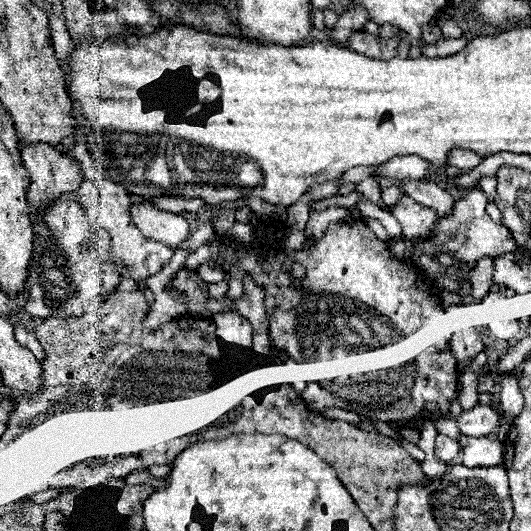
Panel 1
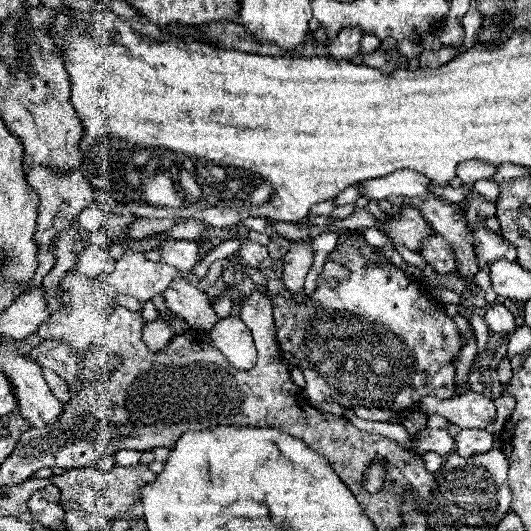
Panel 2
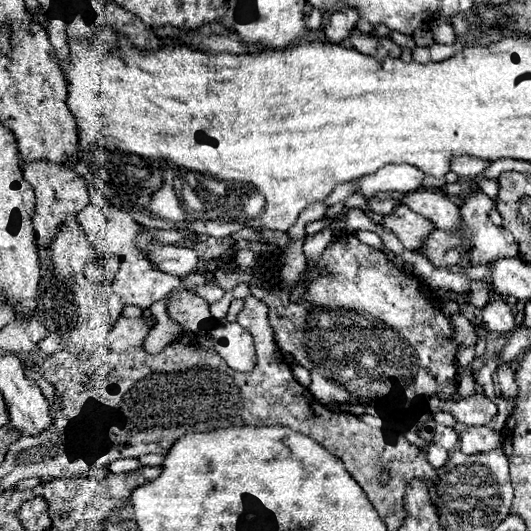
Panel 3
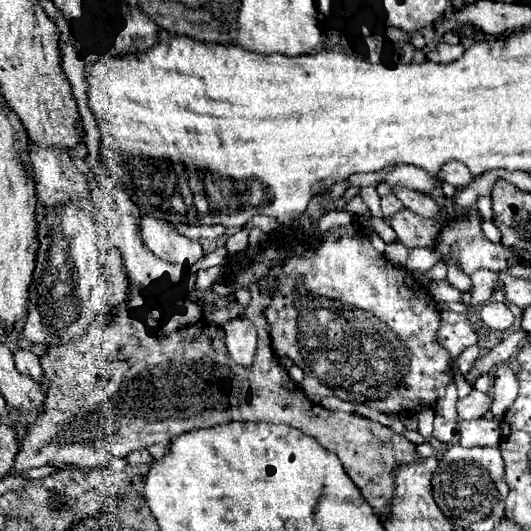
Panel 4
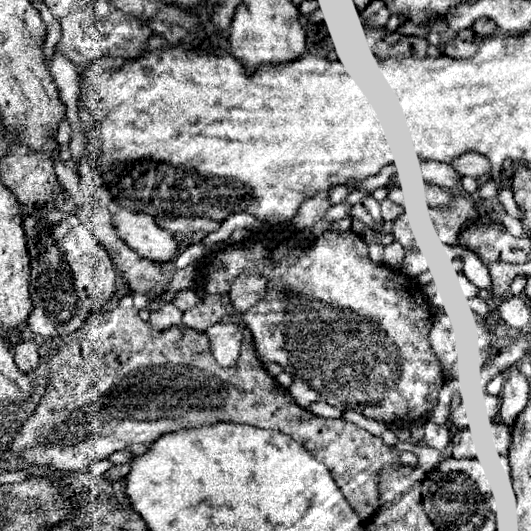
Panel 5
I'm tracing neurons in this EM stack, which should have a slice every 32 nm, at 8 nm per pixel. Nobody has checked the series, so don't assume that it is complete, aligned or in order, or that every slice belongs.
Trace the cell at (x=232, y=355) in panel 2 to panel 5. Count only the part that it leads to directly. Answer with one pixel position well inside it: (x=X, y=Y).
(x=226, y=340)

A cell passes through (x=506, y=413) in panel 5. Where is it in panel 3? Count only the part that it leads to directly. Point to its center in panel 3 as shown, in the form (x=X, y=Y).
(x=507, y=384)

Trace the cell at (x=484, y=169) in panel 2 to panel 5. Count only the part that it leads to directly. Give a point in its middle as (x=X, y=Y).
(x=471, y=165)

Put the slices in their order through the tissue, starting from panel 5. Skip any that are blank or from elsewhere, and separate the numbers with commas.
5, 4, 1, 3, 2

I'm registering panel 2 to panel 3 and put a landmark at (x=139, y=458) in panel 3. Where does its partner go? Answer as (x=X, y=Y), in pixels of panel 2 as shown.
(x=144, y=451)

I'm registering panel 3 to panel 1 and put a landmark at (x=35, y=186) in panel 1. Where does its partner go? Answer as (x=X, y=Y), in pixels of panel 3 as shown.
(x=36, y=201)

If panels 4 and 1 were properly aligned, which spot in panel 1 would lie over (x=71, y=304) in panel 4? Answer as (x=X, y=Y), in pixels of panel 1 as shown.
(x=70, y=283)

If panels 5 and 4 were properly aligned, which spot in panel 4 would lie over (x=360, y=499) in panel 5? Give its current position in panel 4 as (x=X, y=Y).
(x=371, y=489)

